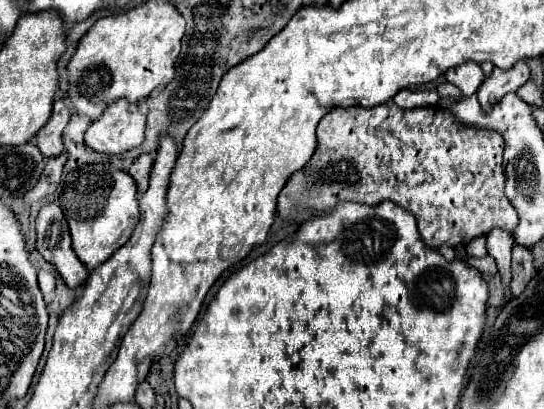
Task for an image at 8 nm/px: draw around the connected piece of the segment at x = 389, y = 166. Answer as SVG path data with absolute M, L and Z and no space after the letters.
M387 100L375 108L335 108L321 118L317 126L317 140L319 146L309 164L303 170L291 174L279 194L277 212L283 222L303 224L317 214L327 214L335 204L345 200L369 206L391 200L405 206L405 210L417 218L421 238L429 248L441 248L445 244L457 248L469 244L477 236L491 232L493 228L513 232L517 226L519 218L515 208L507 202L503 192L503 136L495 130L465 126L441 106L403 110L395 106L393 100Z

